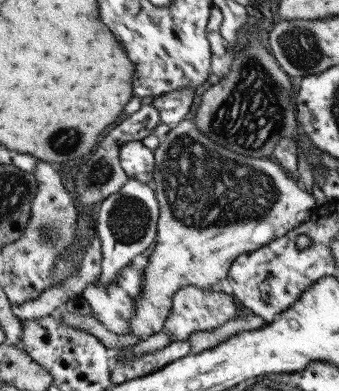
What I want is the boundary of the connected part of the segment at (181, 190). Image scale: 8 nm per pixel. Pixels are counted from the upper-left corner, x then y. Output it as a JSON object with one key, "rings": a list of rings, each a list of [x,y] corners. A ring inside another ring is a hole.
{"rings":[[[191,116],[169,127],[160,139],[159,146],[153,150],[153,157],[153,179],[150,184],[155,190],[158,205],[156,237],[152,255],[144,267],[142,297],[136,302],[129,333],[139,336],[140,340],[162,331],[175,291],[186,286],[217,290],[218,282],[227,276],[233,260],[290,232],[308,220],[315,208],[313,196],[299,189],[295,178],[288,175],[276,162],[241,157],[238,153],[211,142],[199,132]],[[217,189],[223,189],[227,195],[217,195]],[[267,195],[273,197],[271,203],[263,203],[263,197]]]}

